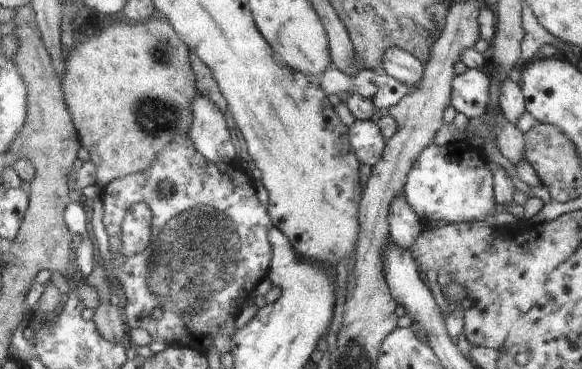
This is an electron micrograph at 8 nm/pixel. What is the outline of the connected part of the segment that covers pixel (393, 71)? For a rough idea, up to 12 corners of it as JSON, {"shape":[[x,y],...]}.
{"shape":[[391,48],[380,67],[410,87],[424,79],[425,64]]}

